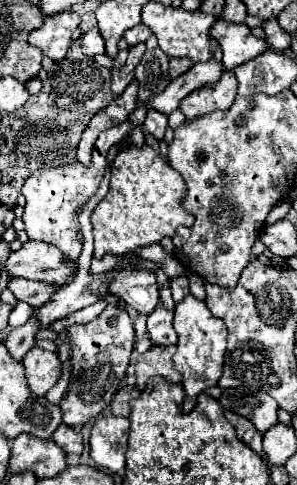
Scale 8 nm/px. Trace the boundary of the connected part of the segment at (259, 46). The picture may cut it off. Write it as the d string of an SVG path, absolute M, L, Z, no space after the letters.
M217 18L217 24L211 28L211 38L215 38L223 48L223 64L227 70L263 54L267 50L265 40L255 38L245 24L235 24Z

